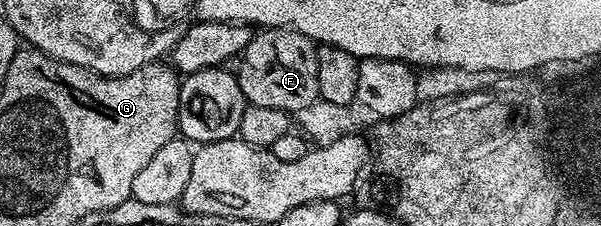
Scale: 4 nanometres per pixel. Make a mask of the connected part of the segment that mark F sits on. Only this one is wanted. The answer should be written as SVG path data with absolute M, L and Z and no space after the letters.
M287 26L257 31L243 52L242 72L238 77L245 101L254 107L274 107L300 114L320 95L316 49L309 36Z

